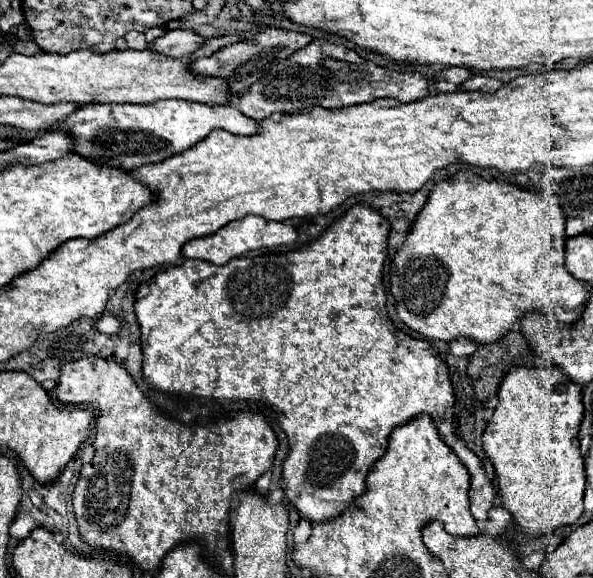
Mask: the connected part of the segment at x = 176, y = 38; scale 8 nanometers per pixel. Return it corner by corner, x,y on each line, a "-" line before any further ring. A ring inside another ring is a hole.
167,30
163,36
147,44
147,48
171,58
183,58
183,56
193,54
203,42
205,40
193,30

